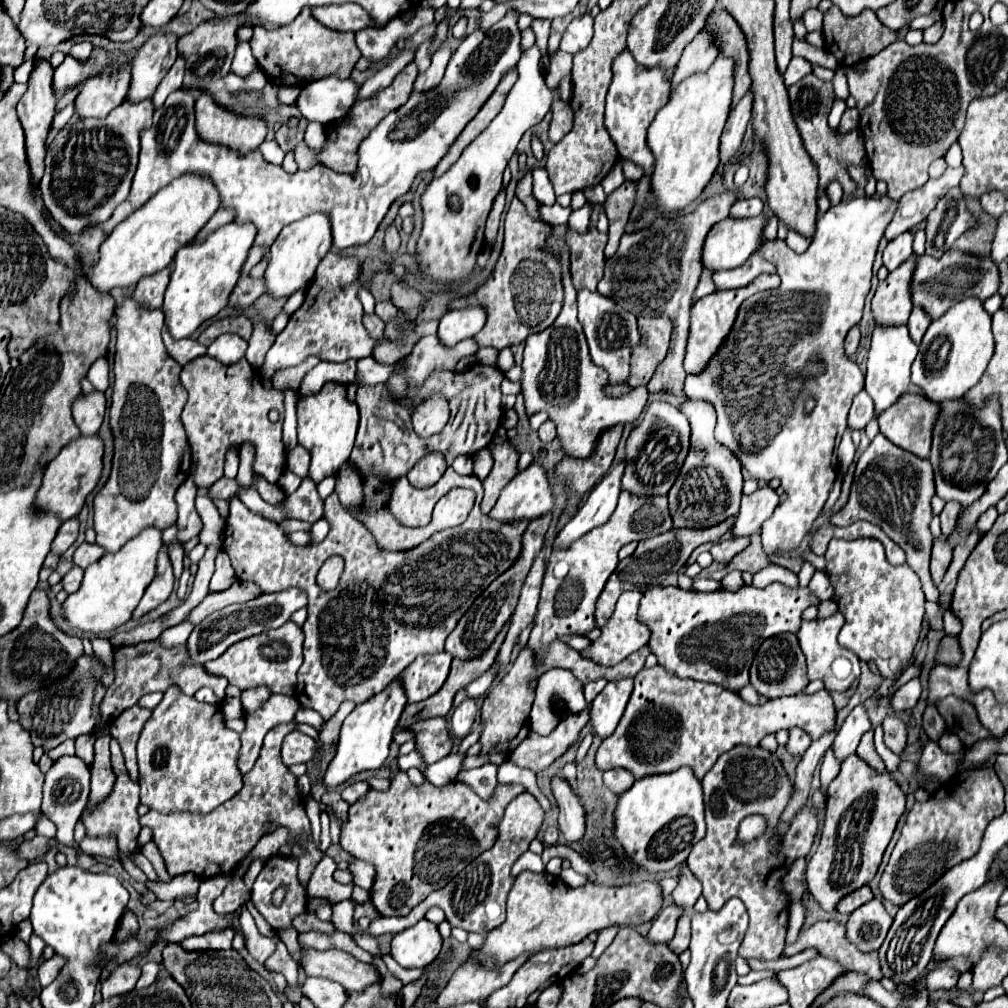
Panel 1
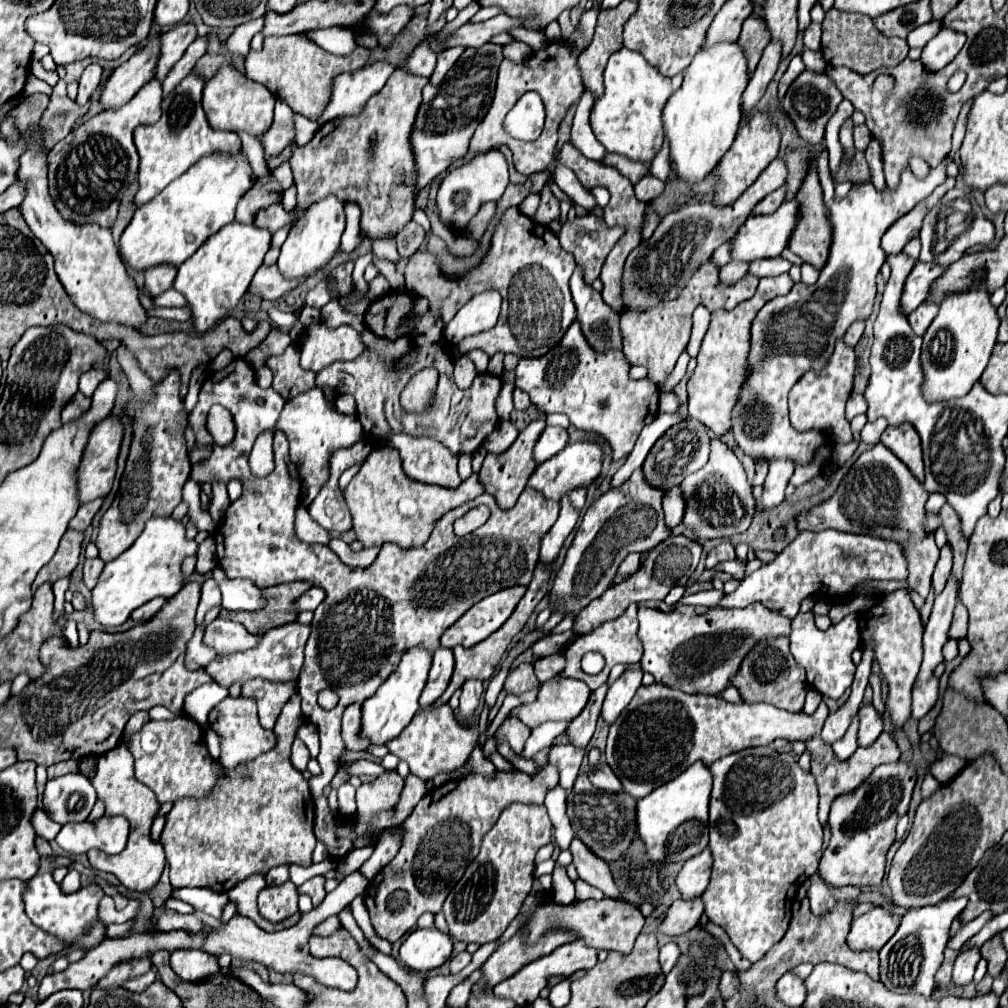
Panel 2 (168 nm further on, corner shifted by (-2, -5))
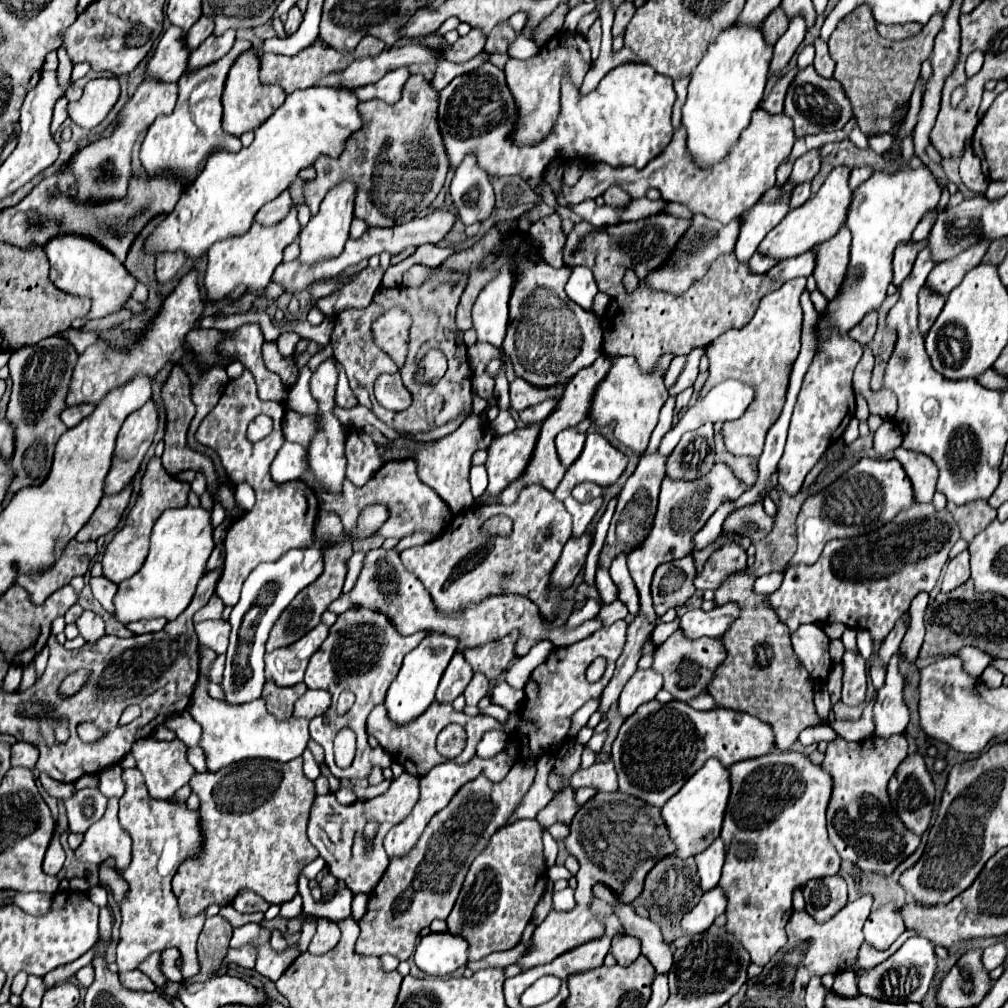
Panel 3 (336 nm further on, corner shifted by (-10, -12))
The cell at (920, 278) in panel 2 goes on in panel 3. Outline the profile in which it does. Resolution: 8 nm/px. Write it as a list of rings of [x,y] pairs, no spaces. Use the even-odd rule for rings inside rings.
[[[982,240],[982,242],[966,248],[958,256],[938,262],[928,276],[928,286],[934,288],[934,292],[938,292],[938,294],[948,296],[948,292],[952,292],[962,282],[964,274],[982,262],[982,256],[986,254],[988,246],[990,246],[990,242]]]

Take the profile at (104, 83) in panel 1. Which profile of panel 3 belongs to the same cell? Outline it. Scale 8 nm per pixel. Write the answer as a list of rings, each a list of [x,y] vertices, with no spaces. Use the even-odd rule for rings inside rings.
[[[170,26],[146,66],[146,78],[178,82],[188,68],[188,56],[190,50],[186,48],[186,32],[178,26]]]

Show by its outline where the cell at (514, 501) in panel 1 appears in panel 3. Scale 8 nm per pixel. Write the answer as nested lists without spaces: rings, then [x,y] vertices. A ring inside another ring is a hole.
[[[590,432],[582,456],[566,470],[554,496],[564,500],[580,482],[594,482],[602,488],[614,484],[628,466],[628,456],[616,450],[602,434]]]

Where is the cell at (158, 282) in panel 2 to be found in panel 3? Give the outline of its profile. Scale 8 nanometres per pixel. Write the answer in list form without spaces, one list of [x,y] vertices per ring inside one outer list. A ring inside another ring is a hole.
[[[160,252],[156,256],[156,280],[166,282],[176,278],[184,260],[186,256],[182,256],[182,252]]]

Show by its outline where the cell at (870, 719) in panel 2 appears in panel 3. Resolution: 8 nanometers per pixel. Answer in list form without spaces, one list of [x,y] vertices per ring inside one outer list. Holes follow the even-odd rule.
[[[892,656],[888,662],[888,674],[882,690],[878,690],[878,700],[874,704],[874,734],[880,738],[890,738],[902,734],[908,726],[910,712],[904,702],[904,676],[900,674],[900,658]]]

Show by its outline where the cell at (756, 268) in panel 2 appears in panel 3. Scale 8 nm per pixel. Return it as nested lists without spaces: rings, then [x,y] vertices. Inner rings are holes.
[[[812,250],[800,254],[800,256],[794,256],[790,260],[782,260],[780,264],[776,264],[768,276],[774,278],[774,280],[792,280],[792,278],[800,278],[800,276],[810,276],[814,272],[814,266],[816,266],[816,256]]]

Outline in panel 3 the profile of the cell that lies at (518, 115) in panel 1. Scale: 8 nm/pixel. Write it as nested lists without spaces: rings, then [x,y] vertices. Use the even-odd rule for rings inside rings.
[[[474,152],[468,154],[456,168],[450,184],[450,196],[458,208],[458,218],[464,224],[484,222],[494,210],[494,190],[486,170],[476,162]]]

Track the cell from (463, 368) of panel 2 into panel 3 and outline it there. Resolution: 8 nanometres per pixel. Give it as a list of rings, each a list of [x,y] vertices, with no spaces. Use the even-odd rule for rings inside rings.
[[[472,390],[474,414],[464,420],[464,424],[450,436],[438,440],[438,442],[406,442],[406,440],[394,440],[394,446],[402,446],[402,448],[410,448],[414,450],[414,460],[418,460],[418,476],[424,484],[428,484],[450,508],[452,514],[464,512],[474,504],[472,492],[470,492],[470,482],[468,482],[468,470],[472,464],[472,456],[476,450],[488,446],[492,442],[492,432],[488,428],[482,428],[478,422],[478,416],[487,405],[488,402],[480,398],[474,390]]]

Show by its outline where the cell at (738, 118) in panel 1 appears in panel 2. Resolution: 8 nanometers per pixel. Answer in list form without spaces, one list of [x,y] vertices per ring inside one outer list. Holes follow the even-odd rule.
[[[770,43],[742,95],[742,117],[748,119],[748,115],[752,113],[754,105],[762,99],[768,83],[772,81],[774,73],[776,73],[776,67],[780,63],[780,43]]]

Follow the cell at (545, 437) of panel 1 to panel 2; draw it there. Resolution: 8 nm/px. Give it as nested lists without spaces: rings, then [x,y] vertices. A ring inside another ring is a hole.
[[[546,427],[534,445],[534,461],[544,463],[566,447],[568,433],[562,427]]]

